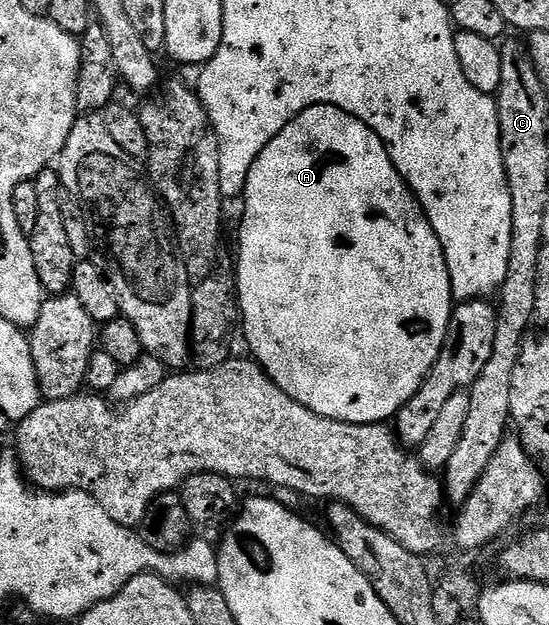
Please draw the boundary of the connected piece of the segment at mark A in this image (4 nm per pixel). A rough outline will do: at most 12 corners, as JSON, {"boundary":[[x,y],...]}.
{"boundary":[[304,110],[246,179],[249,355],[381,424],[456,301],[384,142]]}

